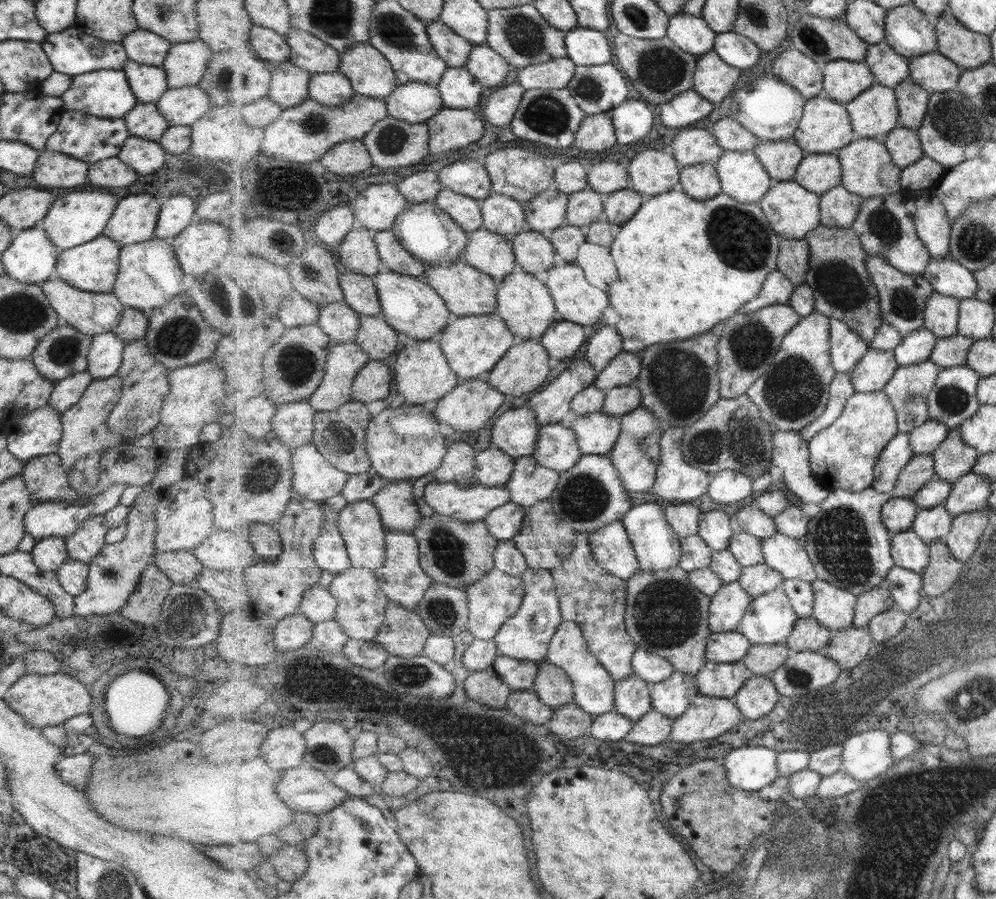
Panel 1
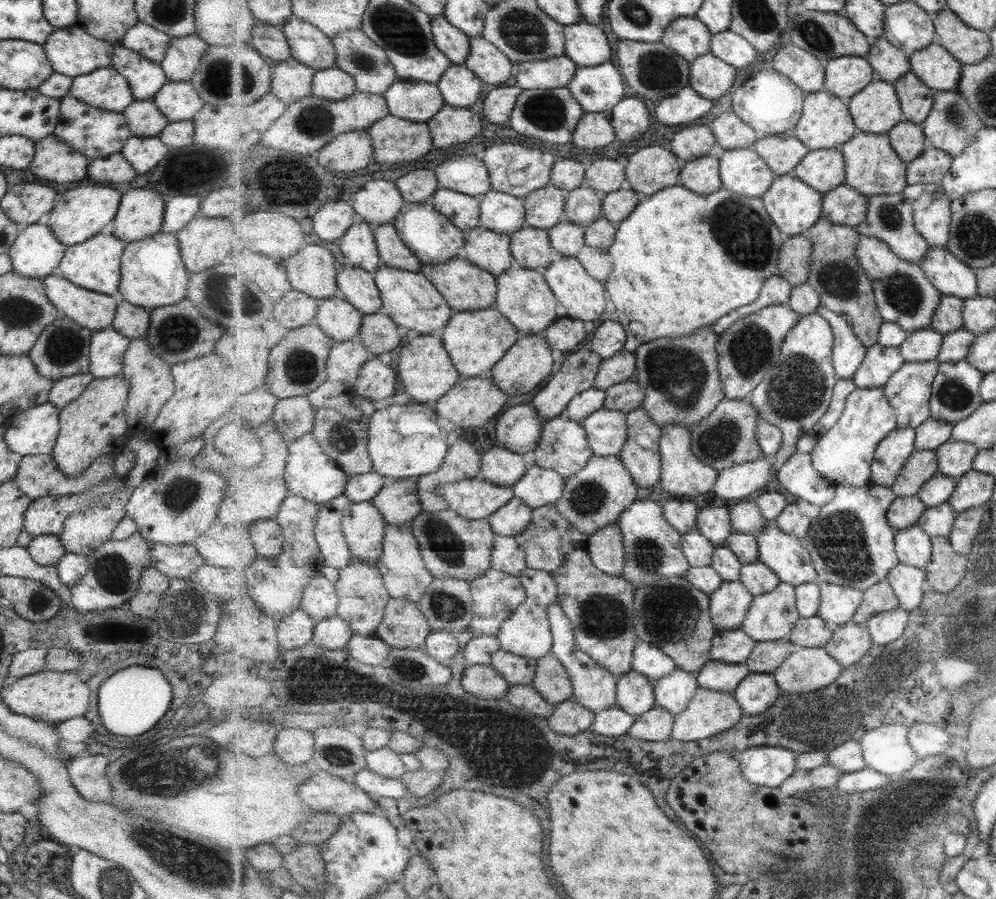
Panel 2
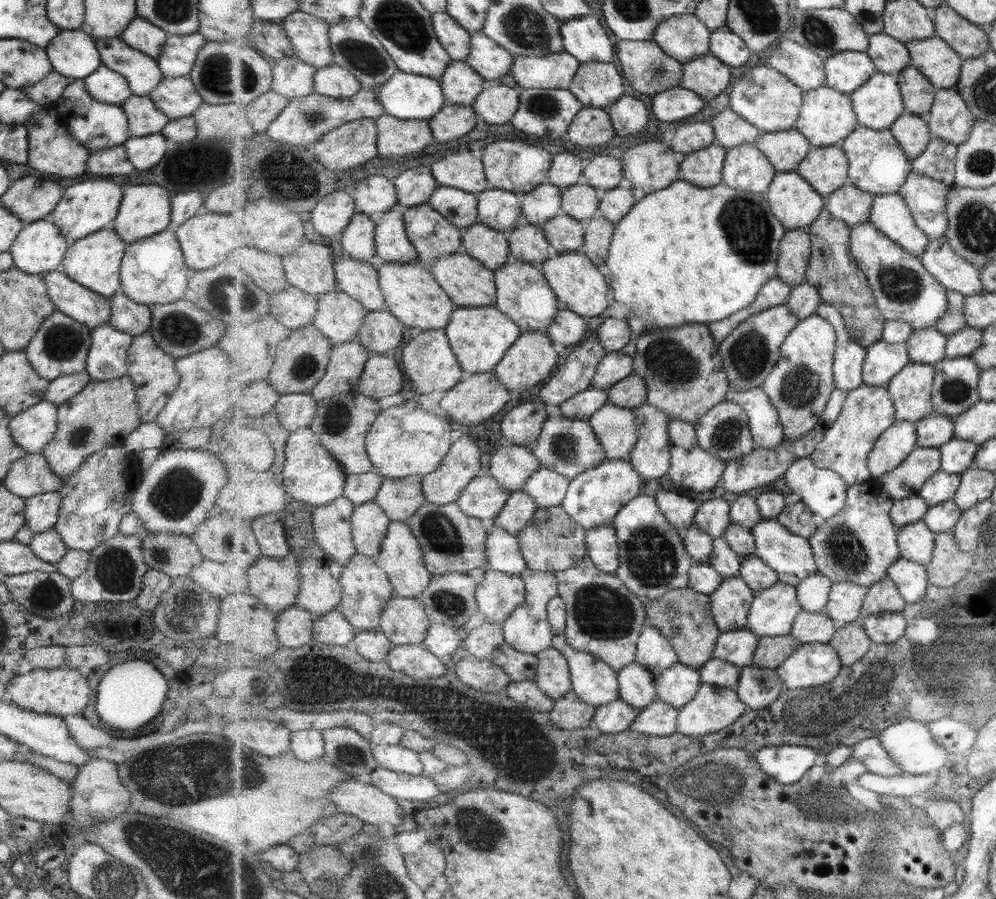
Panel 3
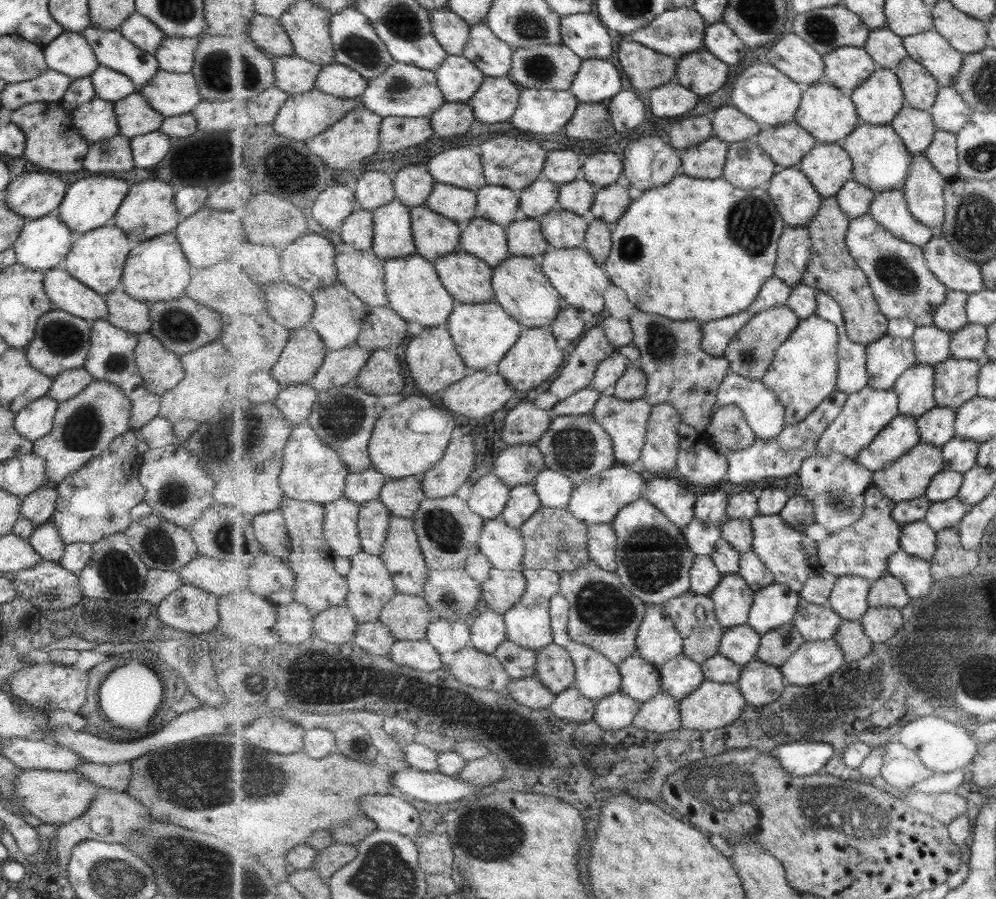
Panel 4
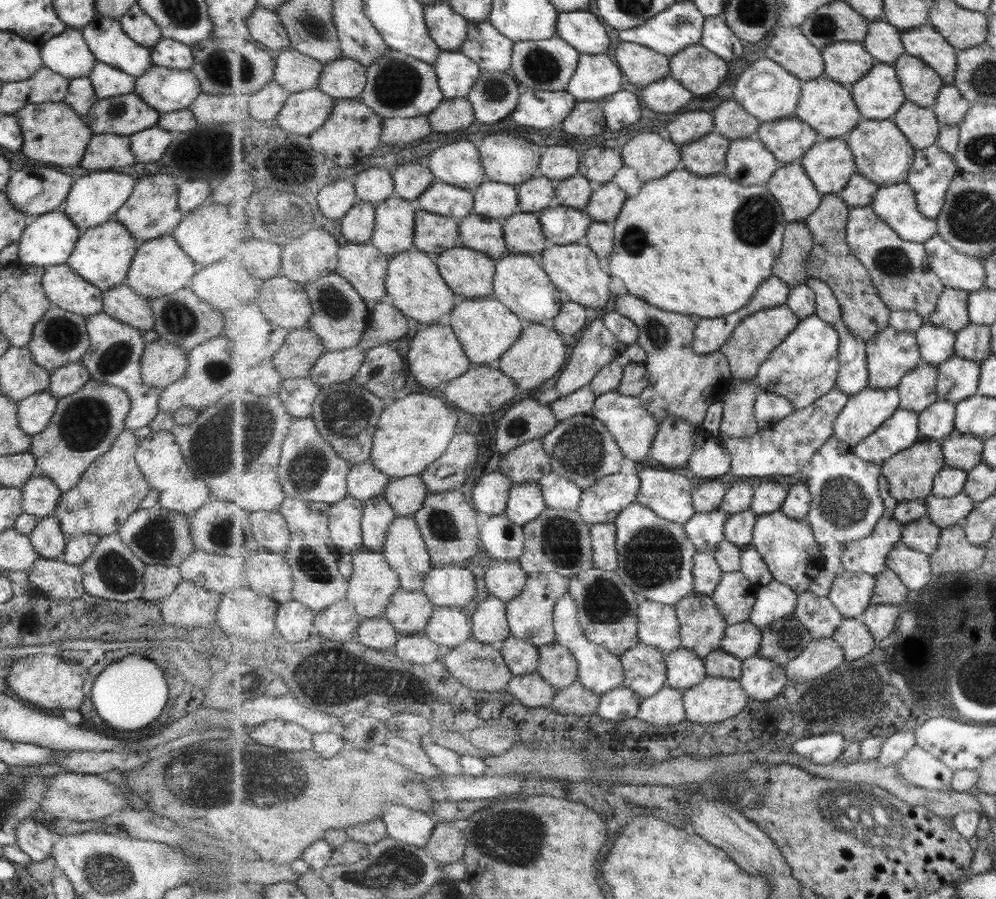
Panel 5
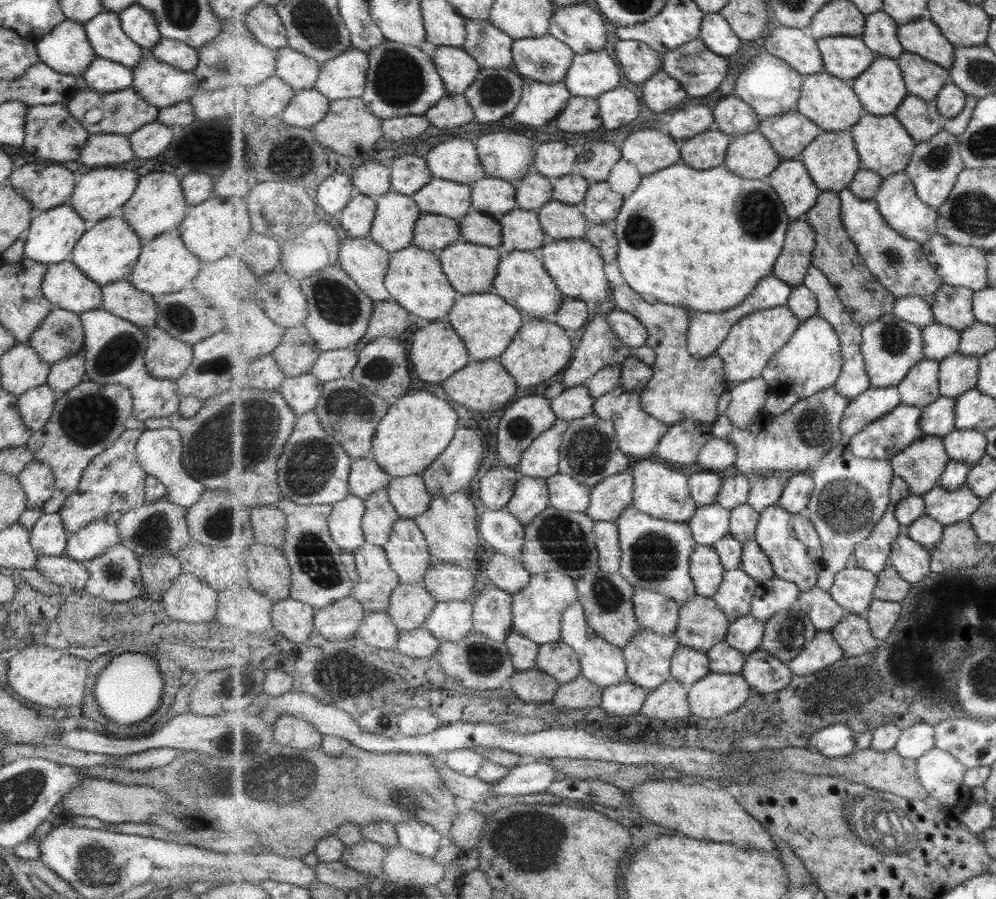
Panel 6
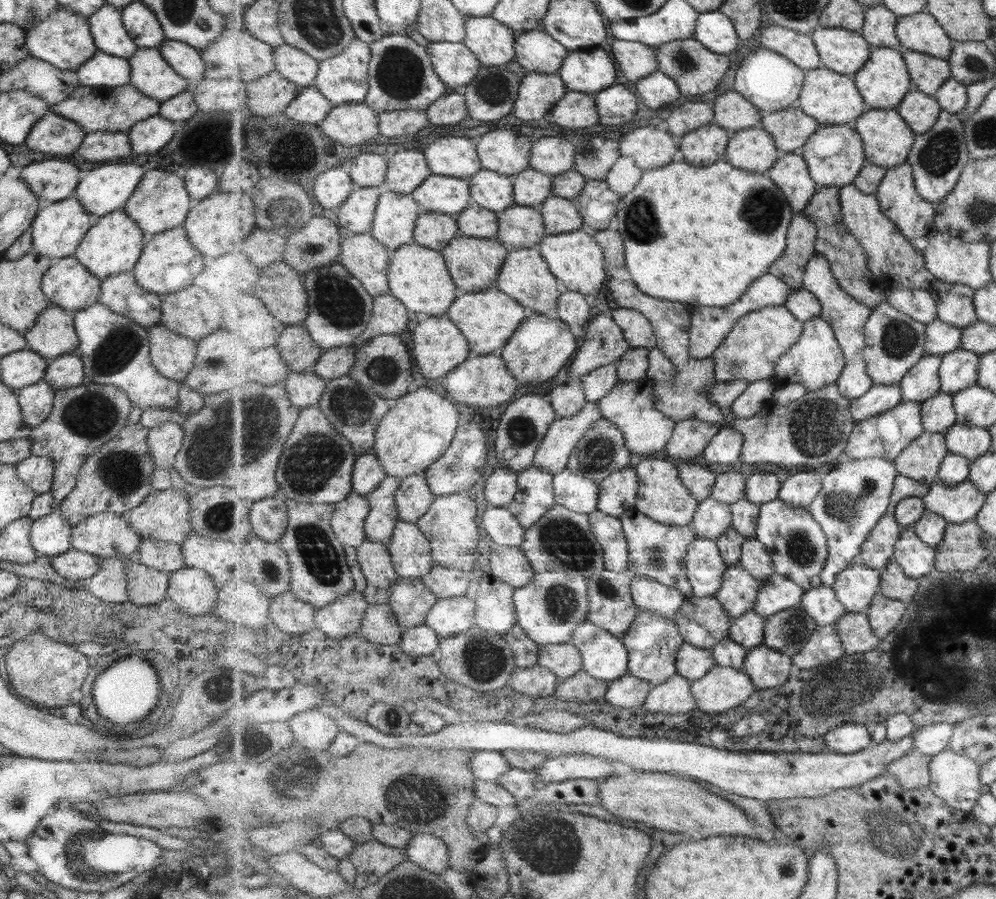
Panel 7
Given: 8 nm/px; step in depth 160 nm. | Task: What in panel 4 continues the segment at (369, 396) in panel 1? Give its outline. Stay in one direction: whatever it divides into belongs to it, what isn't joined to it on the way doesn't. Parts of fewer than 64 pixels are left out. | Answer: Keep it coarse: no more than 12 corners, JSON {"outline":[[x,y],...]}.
{"outline":[[389,349],[372,352],[355,383],[374,396],[405,388],[401,362]]}

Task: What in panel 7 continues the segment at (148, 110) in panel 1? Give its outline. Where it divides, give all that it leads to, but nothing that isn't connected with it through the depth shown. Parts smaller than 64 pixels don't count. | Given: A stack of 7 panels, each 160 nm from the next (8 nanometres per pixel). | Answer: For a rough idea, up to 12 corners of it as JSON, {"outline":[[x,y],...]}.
{"outline":[[130,83],[78,85],[50,110],[84,133],[125,133],[159,101]]}

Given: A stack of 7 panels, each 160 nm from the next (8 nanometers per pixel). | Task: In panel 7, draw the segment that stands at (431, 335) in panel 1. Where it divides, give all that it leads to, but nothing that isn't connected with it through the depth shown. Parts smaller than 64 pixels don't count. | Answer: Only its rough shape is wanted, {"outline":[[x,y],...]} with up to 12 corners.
{"outline":[[394,251],[390,294],[412,312],[447,316],[457,285],[440,251]]}

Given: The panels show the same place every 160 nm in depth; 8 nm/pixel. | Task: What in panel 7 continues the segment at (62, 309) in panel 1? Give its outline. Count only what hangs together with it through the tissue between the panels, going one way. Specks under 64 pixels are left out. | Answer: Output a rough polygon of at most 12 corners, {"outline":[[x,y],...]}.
{"outline":[[71,256],[53,261],[40,289],[71,313],[98,302],[100,281]]}

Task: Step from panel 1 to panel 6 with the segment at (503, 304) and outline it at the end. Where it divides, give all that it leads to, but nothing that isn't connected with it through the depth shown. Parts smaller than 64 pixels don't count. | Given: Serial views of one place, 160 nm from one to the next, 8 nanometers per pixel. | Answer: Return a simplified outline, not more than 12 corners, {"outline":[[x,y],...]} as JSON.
{"outline":[[504,252],[493,291],[556,322],[563,293],[538,252]]}

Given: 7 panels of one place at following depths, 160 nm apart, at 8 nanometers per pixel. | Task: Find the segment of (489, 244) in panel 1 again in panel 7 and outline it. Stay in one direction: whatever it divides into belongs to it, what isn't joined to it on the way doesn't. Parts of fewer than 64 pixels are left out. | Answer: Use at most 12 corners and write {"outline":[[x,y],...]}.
{"outline":[[475,200],[459,213],[461,234],[497,238],[498,213]]}

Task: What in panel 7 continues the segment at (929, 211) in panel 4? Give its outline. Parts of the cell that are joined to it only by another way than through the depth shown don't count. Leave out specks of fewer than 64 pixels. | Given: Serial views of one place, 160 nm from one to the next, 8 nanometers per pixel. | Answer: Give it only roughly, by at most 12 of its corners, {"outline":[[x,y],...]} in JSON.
{"outline":[[942,110],[916,135],[908,163],[937,204],[973,159],[964,121]]}

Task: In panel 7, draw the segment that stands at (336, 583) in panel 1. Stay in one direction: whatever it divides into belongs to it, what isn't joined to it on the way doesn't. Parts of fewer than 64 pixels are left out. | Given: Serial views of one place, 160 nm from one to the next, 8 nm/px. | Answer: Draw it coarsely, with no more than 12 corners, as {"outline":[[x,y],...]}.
{"outline":[[369,540],[356,549],[370,604],[389,603],[399,581],[390,549]]}

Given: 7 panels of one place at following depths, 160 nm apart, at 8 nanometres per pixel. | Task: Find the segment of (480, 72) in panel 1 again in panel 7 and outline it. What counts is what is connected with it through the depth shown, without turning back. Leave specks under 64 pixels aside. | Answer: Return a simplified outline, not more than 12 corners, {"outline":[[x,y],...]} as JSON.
{"outline":[[468,17],[463,41],[483,65],[515,61],[517,32]]}

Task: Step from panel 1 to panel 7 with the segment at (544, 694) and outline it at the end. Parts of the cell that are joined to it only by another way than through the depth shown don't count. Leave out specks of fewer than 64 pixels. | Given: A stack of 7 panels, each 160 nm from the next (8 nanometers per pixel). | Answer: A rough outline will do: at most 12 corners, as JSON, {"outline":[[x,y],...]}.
{"outline":[[571,643],[540,645],[538,664],[561,680],[584,669]]}

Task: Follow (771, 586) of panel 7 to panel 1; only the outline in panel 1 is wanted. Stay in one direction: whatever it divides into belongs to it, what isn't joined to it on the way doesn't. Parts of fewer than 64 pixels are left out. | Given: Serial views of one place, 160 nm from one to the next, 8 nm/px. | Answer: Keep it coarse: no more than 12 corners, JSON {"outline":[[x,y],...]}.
{"outline":[[783,584],[754,598],[740,632],[786,644],[800,616]]}

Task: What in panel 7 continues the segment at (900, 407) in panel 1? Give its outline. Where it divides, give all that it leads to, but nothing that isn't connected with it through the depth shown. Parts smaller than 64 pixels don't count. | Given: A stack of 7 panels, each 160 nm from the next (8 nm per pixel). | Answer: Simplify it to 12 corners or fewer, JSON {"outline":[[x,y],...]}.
{"outline":[[927,354],[899,384],[904,401],[942,392],[942,355]]}

